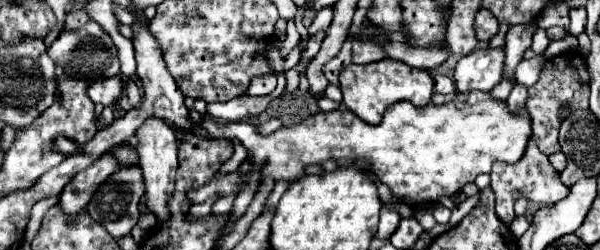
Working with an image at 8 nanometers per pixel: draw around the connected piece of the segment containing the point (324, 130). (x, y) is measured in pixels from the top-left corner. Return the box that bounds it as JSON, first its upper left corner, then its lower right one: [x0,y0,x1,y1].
[201,92,531,206]

